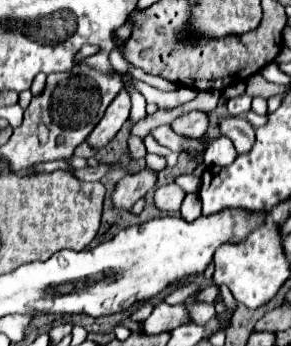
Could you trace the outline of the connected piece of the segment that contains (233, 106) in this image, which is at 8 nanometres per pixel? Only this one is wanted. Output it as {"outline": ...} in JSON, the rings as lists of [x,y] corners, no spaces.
{"outline":[[[239,95],[239,97],[233,97],[229,103],[227,103],[227,109],[233,117],[239,117],[239,115],[245,115],[251,111],[251,97],[249,95]]]}

